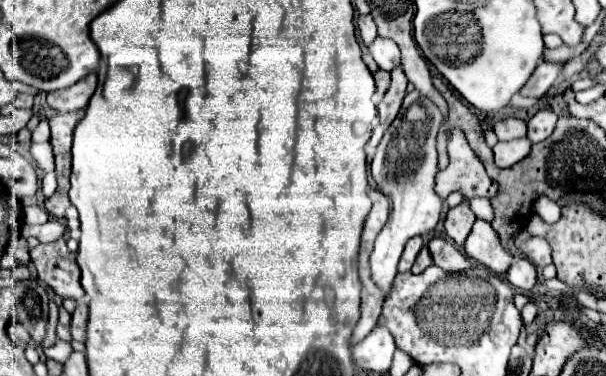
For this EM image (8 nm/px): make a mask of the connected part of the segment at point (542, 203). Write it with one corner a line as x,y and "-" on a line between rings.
546,196
538,198
536,202
536,214
544,220
544,222
558,222
560,216
562,216
562,210
560,210
560,204
548,200

